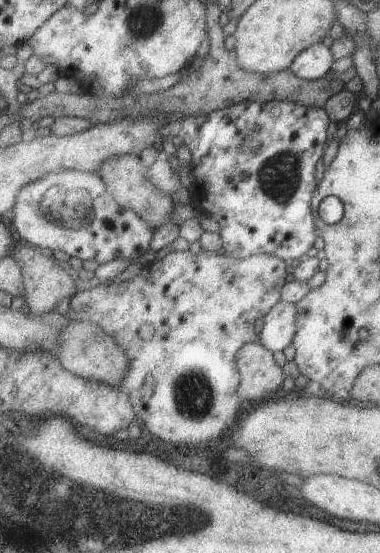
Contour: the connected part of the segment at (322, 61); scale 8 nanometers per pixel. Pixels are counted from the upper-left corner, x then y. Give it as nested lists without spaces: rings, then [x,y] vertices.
[[[321,42],[301,51],[288,68],[299,80],[310,83],[324,77],[334,62],[330,50]]]

